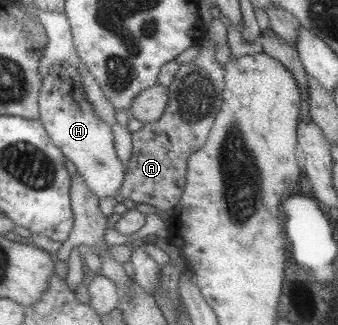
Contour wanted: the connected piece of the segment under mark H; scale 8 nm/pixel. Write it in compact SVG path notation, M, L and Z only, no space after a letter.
M57 61L50 66L49 74L43 79L42 91L39 97L39 120L52 138L54 145L62 151L62 154L76 166L77 172L86 180L87 186L99 197L112 196L118 193L125 180L126 169L118 158L114 143L114 132L110 124L102 122L90 101L86 98L85 88L82 84L78 70L65 61Z

